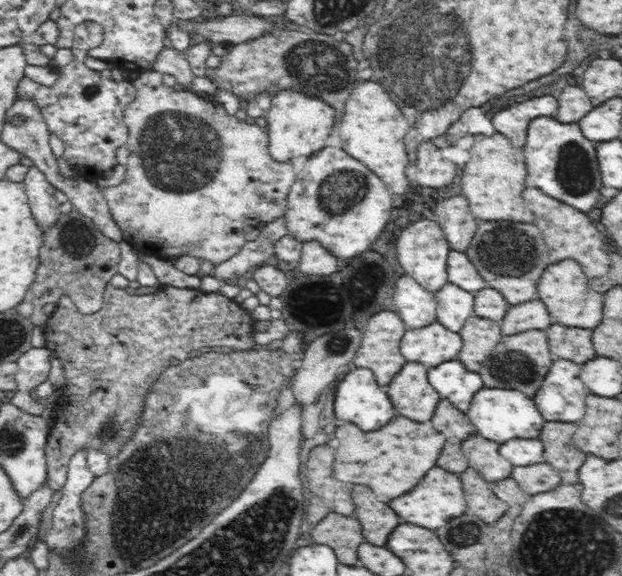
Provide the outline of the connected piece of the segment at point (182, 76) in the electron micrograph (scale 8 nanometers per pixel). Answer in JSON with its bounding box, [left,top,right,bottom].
[150,47,196,92]

